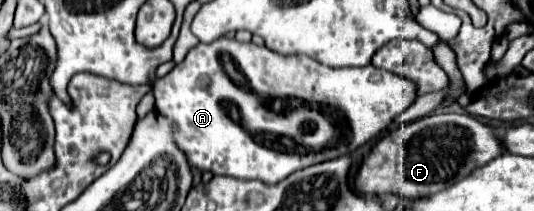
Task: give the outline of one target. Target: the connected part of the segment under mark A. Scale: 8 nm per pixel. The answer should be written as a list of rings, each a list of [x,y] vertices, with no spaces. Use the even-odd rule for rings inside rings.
[[[218,37],[212,43],[198,43],[194,49],[190,49],[190,53],[186,55],[186,59],[182,63],[178,63],[166,77],[158,79],[152,87],[152,93],[156,97],[156,111],[172,121],[174,127],[174,139],[178,143],[178,149],[184,151],[190,167],[206,173],[210,171],[212,175],[226,175],[226,177],[234,177],[234,179],[258,179],[266,185],[274,185],[282,179],[286,179],[288,175],[292,175],[292,171],[300,171],[306,169],[310,165],[316,163],[324,163],[330,159],[338,159],[342,155],[354,153],[358,147],[362,147],[364,143],[372,141],[378,133],[382,133],[404,109],[408,109],[416,97],[418,97],[418,85],[412,79],[394,75],[386,69],[378,69],[374,65],[366,65],[366,67],[342,67],[342,69],[332,69],[326,67],[322,63],[318,63],[312,57],[306,55],[282,55],[282,53],[274,53],[272,49],[268,49],[266,45],[256,45],[252,41],[242,43],[236,37]]]

